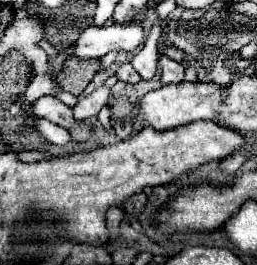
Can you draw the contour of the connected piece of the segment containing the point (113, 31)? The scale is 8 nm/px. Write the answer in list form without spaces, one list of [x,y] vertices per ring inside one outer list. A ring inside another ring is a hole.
[[[112,23],[104,27],[88,27],[80,33],[74,55],[100,59],[110,51],[136,51],[144,43],[144,37],[146,33],[142,23]]]

